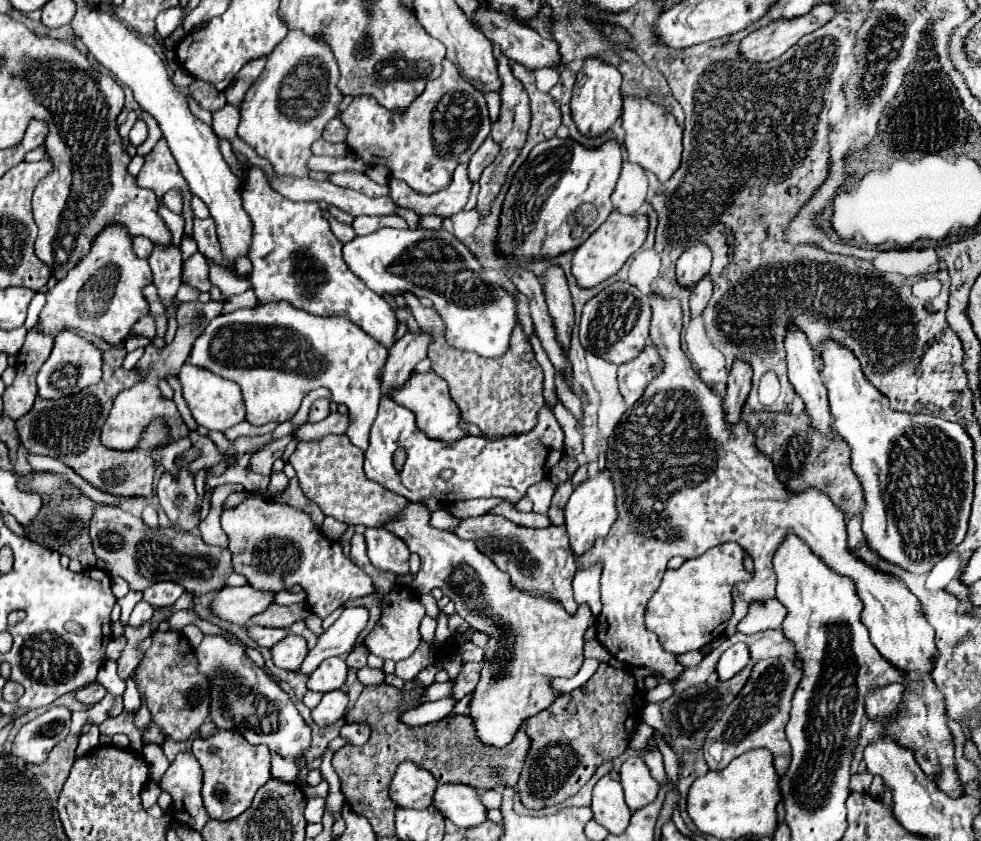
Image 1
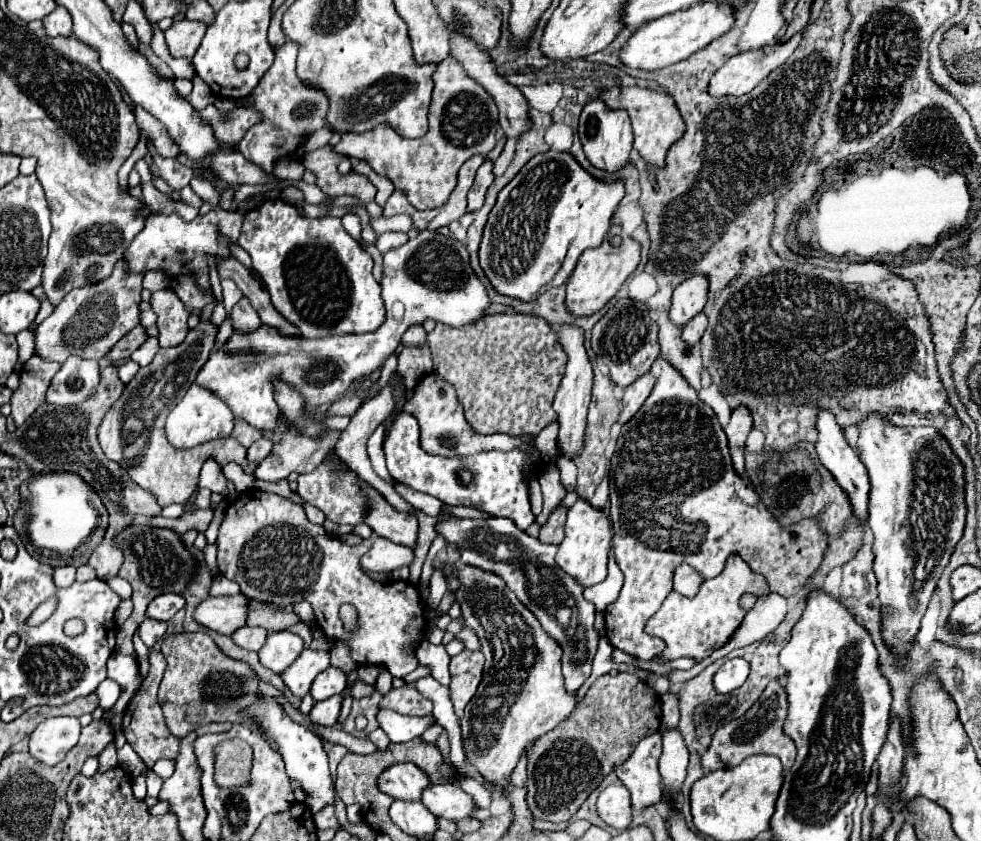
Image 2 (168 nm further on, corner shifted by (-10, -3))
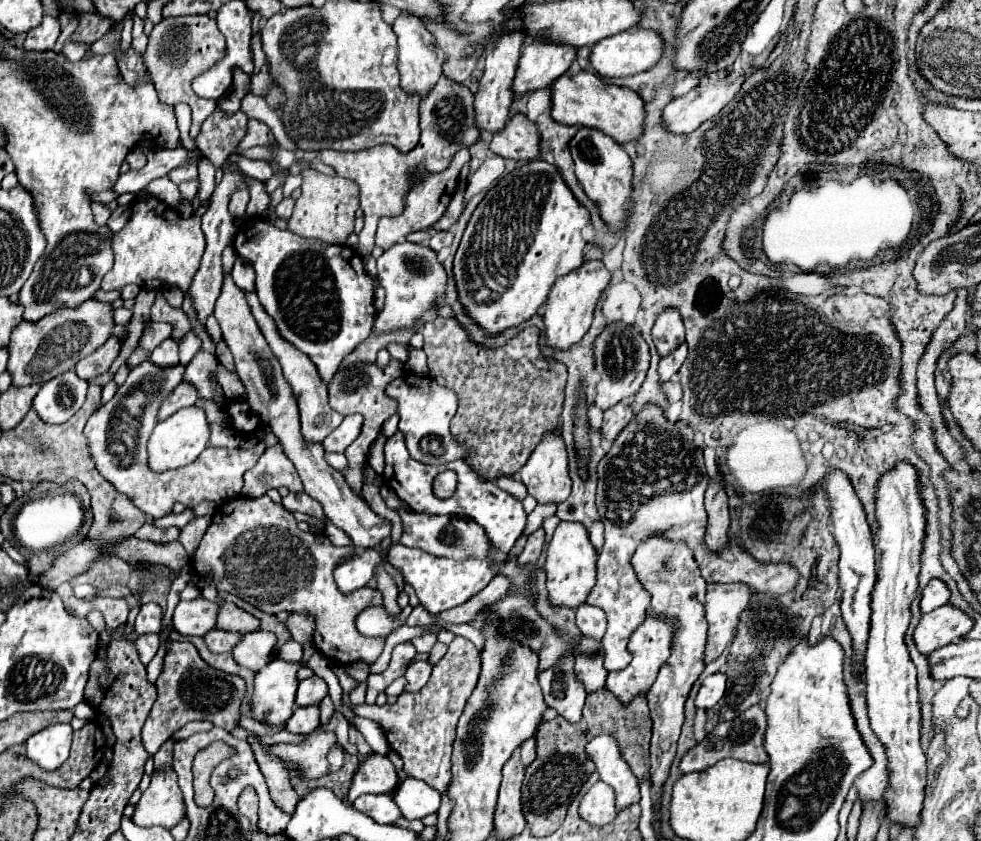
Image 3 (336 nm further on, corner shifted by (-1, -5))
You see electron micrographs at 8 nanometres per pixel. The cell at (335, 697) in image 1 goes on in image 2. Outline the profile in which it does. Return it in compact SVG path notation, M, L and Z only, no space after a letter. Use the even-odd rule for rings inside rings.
M339 694L327 698L327 700L321 700L313 706L313 710L309 712L311 720L315 724L323 724L323 726L335 726L337 720L339 720L339 712L341 712L341 702L343 698Z

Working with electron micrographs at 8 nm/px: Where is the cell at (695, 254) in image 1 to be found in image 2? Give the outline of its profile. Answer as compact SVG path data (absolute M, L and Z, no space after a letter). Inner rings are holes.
M695 274L683 280L673 292L673 306L669 318L675 324L687 324L695 314L699 314L707 302L709 292L709 276Z

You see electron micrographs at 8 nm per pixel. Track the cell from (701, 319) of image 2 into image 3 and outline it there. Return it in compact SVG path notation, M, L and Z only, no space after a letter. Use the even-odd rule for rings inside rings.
M682 344L682 348L676 348L676 352L672 352L672 356L666 356L664 360L660 360L658 364L658 380L660 384L668 382L682 366L682 362L686 360L686 344Z

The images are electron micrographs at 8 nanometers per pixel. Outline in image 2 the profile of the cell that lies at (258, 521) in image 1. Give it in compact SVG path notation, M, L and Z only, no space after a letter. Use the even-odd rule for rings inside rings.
M257 488L245 490L239 500L235 500L223 518L223 524L219 528L219 538L217 538L217 564L219 570L225 578L237 580L241 584L241 592L253 600L259 602L275 602L275 604L295 604L301 598L311 602L315 610L315 618L319 628L337 640L345 640L351 646L351 656L357 664L375 664L375 666L385 666L393 676L407 676L419 666L417 656L407 652L421 640L425 628L427 628L427 618L425 618L425 606L421 604L419 590L411 582L377 582L371 580L359 566L361 556L369 550L373 544L375 534L369 540L363 540L357 546L349 546L337 538L329 538L323 526L313 524L307 520L305 510L295 504L289 498L261 492ZM341 604L353 604L359 614L359 630L355 634L345 634L341 618L339 618L339 606Z

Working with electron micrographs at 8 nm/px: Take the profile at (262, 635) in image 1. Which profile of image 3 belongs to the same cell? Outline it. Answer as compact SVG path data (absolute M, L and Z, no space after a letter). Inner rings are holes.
M212 630L212 632L208 632L208 636L204 634L204 642L206 642L208 650L214 654L230 652L232 644L236 644L238 638L240 638L240 634L232 634L232 632L224 632L224 630Z

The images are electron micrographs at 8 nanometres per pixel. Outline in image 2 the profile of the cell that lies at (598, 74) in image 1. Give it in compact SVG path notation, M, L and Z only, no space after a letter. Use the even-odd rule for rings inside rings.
M599 96L591 98L581 112L579 138L583 144L585 156L591 160L593 166L597 166L601 170L613 172L613 170L617 170L629 162L629 152L633 148L633 130L631 130L629 116L625 110L609 108Z

